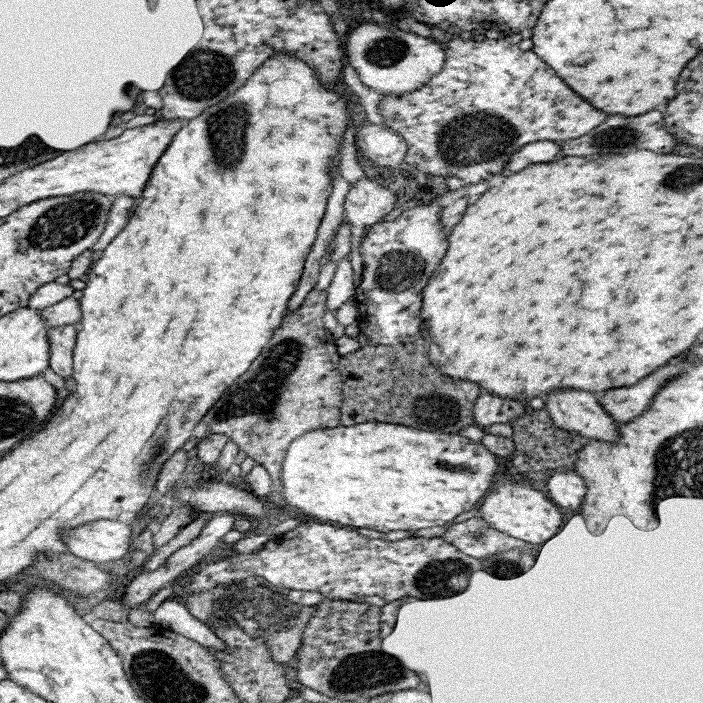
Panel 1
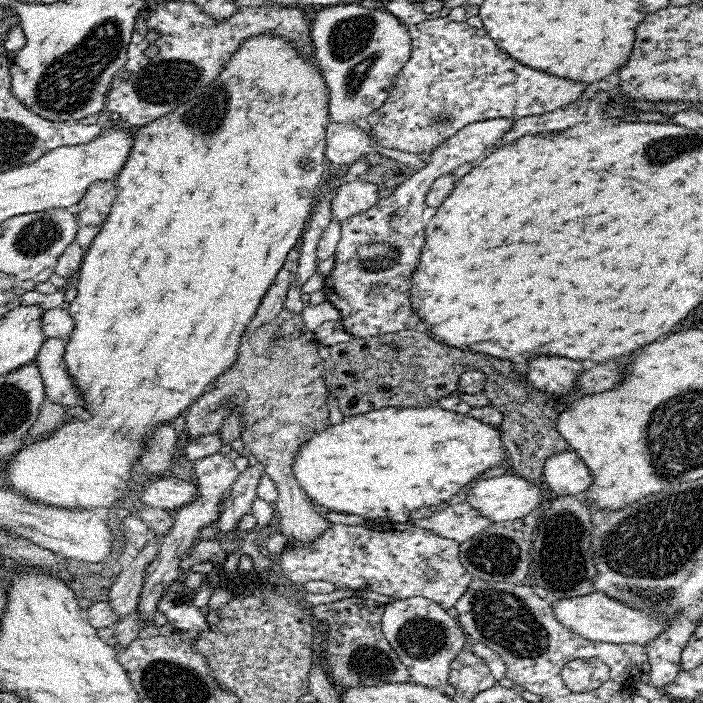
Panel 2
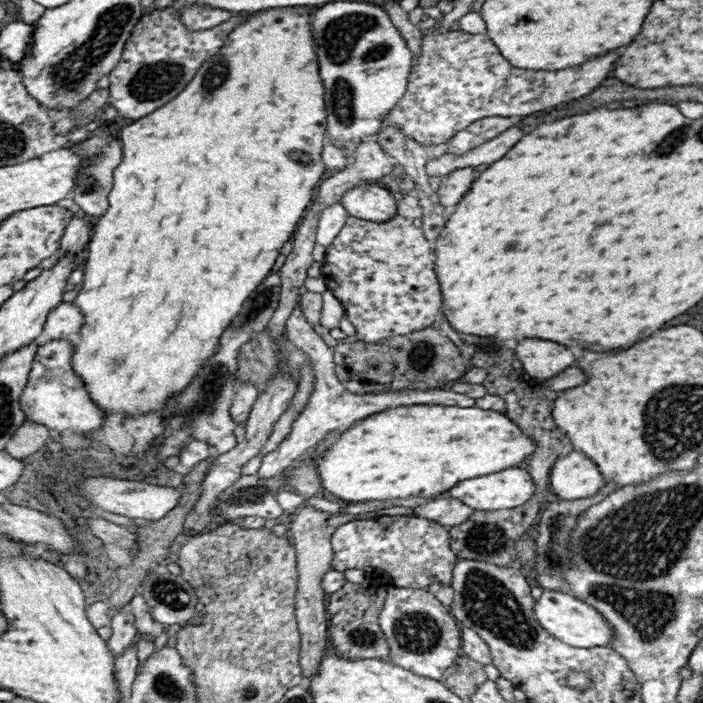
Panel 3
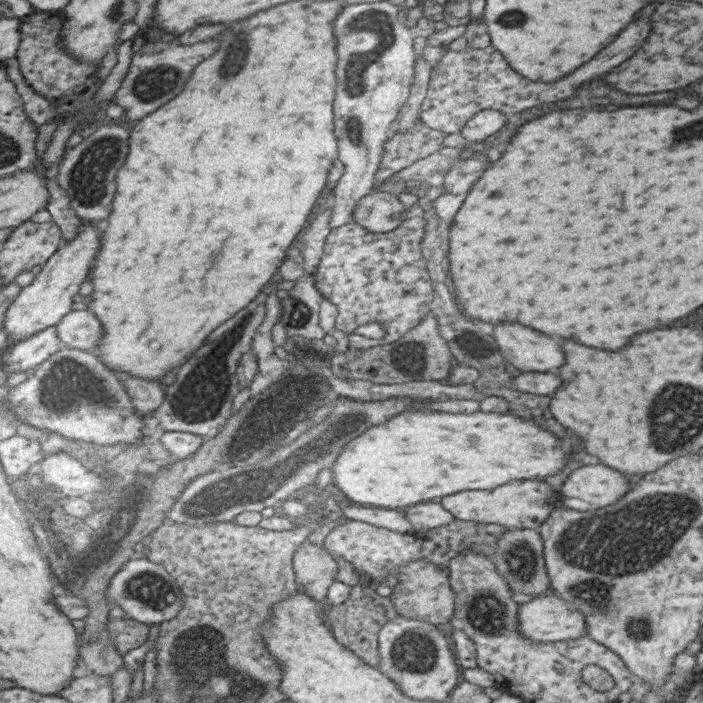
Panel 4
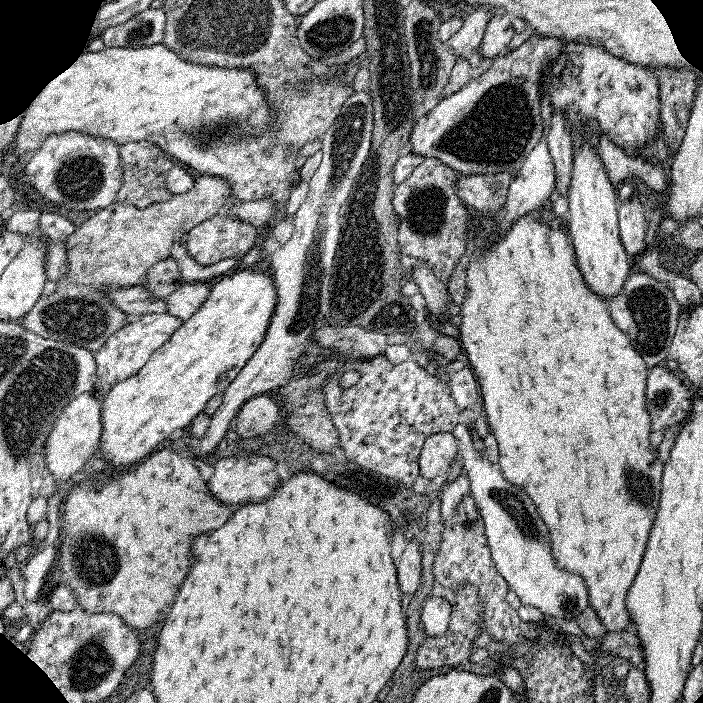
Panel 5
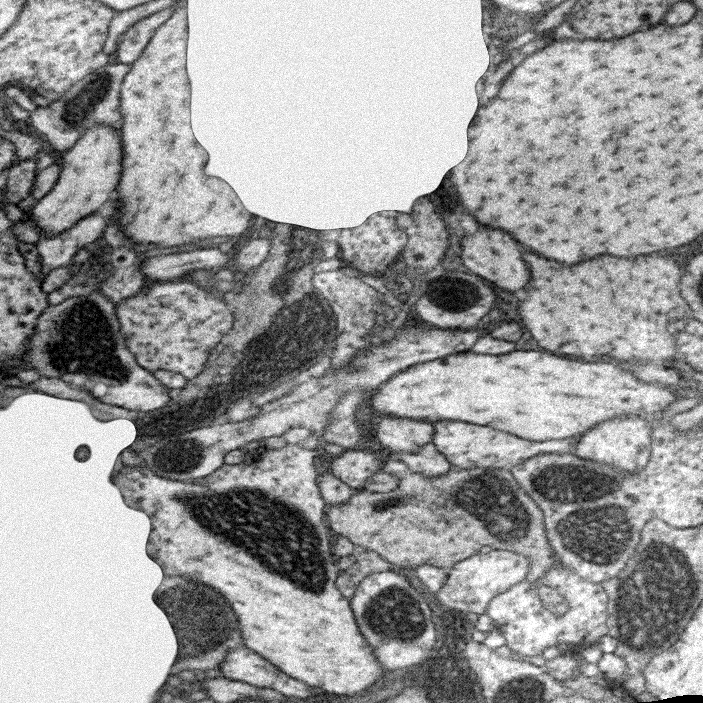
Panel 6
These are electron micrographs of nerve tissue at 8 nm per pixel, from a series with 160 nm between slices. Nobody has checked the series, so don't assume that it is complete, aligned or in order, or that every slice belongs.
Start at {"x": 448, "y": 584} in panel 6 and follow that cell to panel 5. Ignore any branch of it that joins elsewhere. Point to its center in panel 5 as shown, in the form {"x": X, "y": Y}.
{"x": 15, "y": 293}

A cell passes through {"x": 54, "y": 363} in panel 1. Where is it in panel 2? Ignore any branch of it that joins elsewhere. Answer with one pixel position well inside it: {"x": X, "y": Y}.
{"x": 60, "y": 386}

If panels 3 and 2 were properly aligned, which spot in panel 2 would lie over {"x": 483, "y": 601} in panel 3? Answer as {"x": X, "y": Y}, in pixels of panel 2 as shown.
{"x": 485, "y": 610}

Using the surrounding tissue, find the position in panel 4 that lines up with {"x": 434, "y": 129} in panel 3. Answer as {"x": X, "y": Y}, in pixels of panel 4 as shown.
{"x": 434, "y": 126}

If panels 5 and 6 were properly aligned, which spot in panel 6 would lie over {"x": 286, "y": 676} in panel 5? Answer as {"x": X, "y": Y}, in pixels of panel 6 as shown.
{"x": 626, "y": 129}

